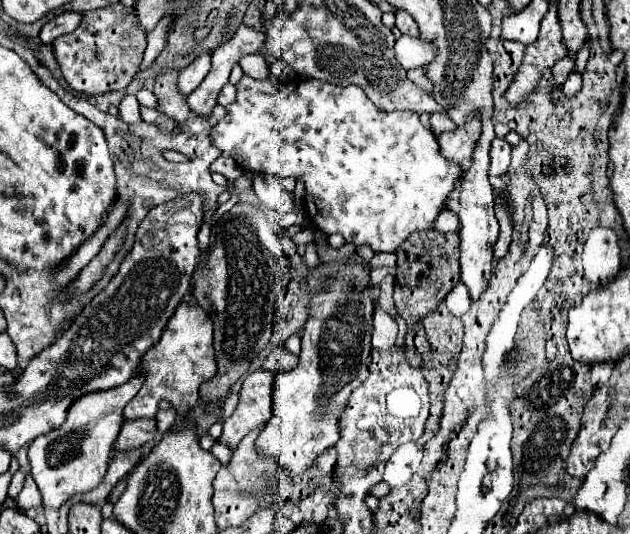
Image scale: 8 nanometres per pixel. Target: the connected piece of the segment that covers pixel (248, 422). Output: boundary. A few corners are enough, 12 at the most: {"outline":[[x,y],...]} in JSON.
{"outline":[[273,375],[245,377],[239,403],[221,441],[239,441],[271,417]]}

